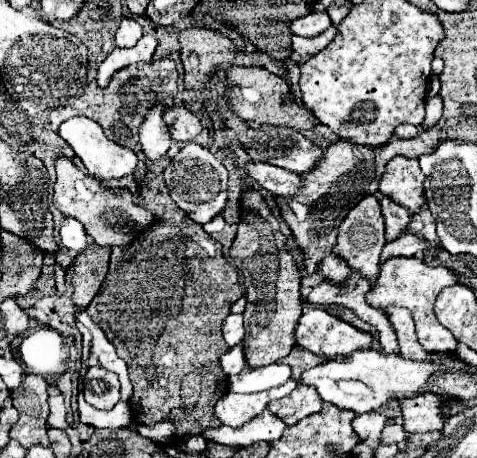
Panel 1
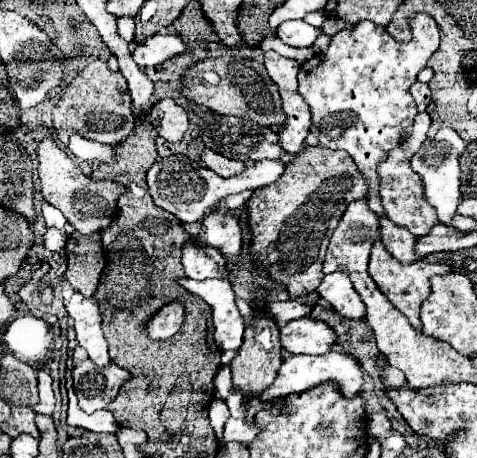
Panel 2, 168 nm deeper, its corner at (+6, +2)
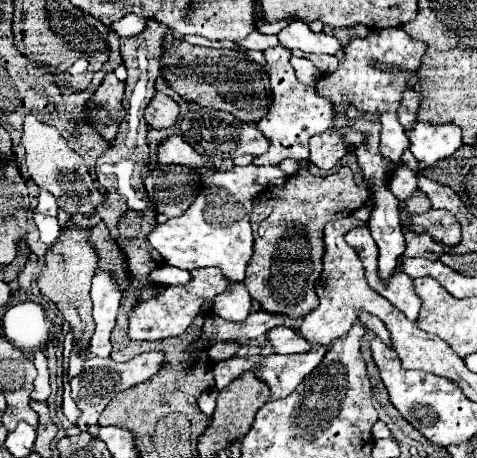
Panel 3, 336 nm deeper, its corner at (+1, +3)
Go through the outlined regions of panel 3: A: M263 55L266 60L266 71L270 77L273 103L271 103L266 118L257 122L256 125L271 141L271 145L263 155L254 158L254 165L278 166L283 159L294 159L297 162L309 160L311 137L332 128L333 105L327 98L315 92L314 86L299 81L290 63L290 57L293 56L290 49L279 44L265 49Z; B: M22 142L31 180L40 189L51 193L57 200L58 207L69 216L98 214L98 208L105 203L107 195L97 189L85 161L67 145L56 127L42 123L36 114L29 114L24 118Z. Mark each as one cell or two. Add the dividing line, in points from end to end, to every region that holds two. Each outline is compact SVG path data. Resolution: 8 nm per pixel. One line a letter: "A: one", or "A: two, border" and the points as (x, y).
A: one
B: one

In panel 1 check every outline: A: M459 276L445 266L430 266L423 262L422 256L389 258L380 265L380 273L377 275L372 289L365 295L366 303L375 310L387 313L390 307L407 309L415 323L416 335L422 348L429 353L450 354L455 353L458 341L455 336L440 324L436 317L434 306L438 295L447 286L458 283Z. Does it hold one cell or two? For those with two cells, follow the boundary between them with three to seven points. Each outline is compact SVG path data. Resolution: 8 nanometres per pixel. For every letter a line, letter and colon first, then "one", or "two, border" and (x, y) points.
A: one

